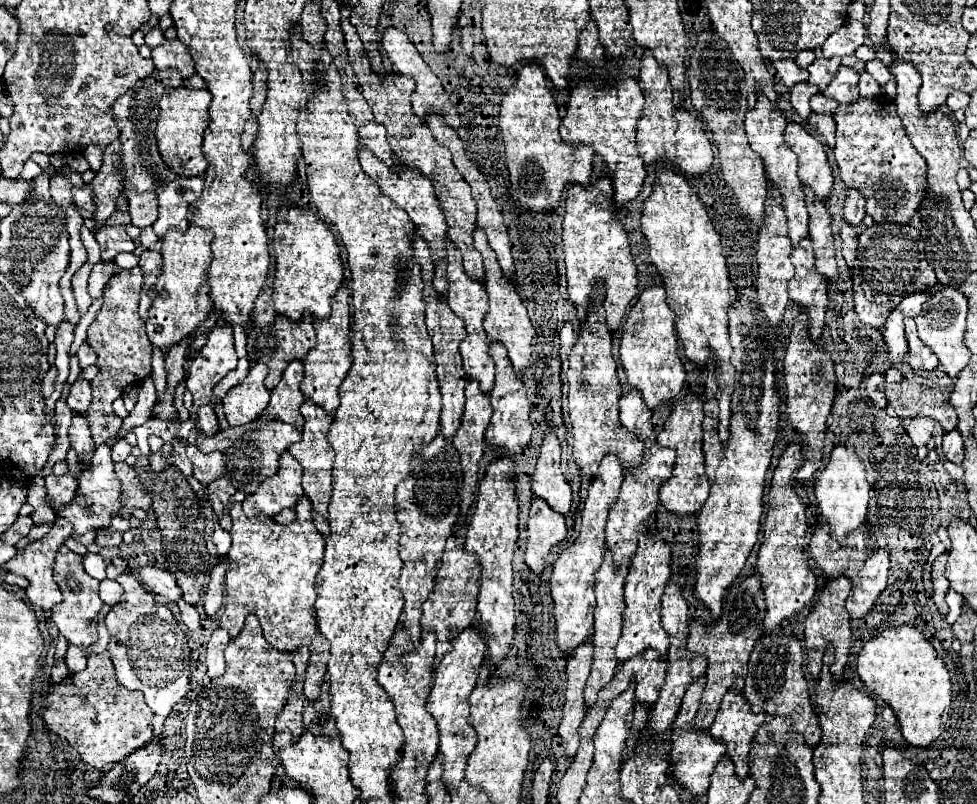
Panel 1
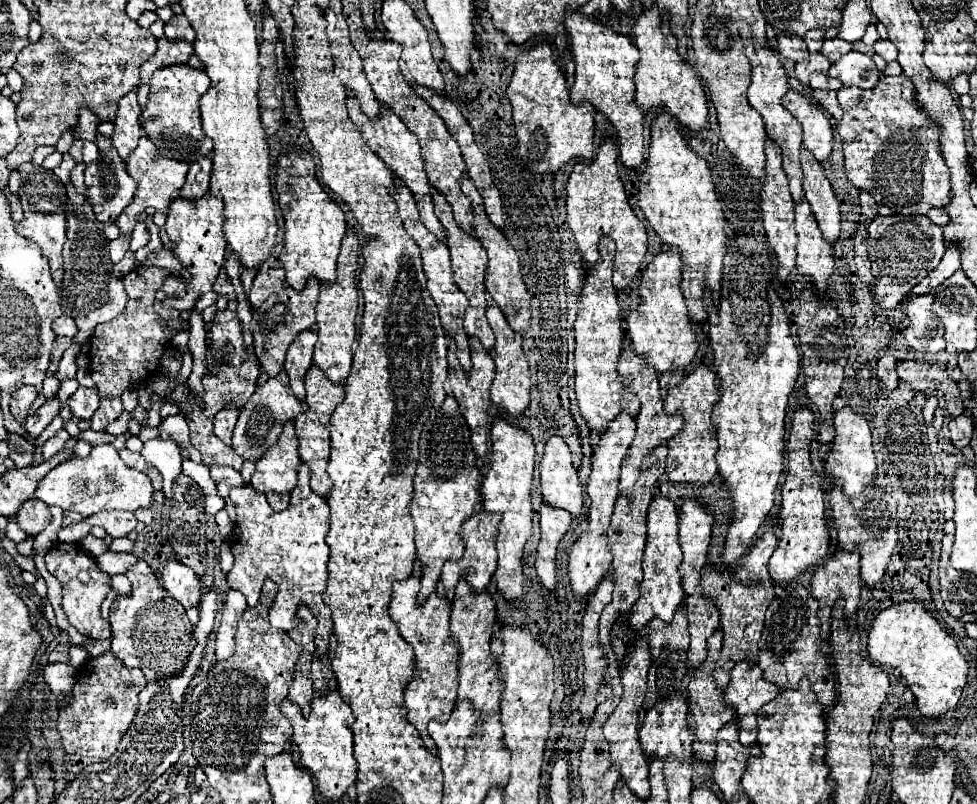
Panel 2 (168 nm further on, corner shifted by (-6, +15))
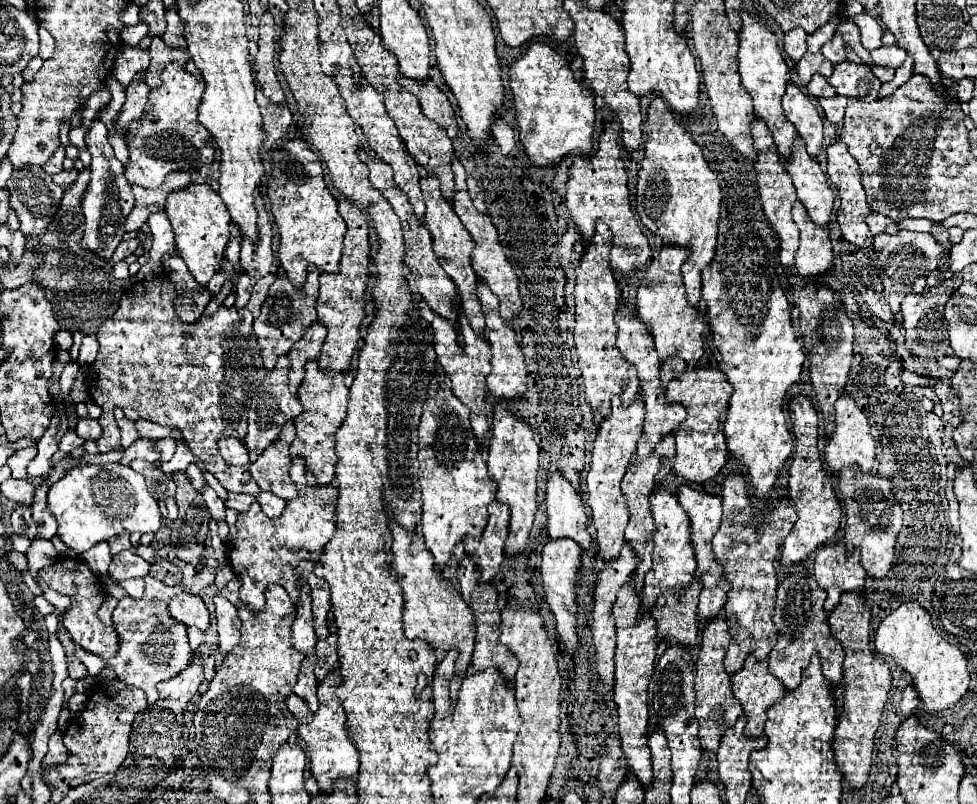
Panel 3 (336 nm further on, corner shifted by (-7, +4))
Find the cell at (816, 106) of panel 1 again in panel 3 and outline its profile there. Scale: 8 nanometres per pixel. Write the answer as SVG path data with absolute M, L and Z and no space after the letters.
M814 74L812 80L808 82L808 92L814 96L814 98L830 98L830 96L836 96L836 90L826 82L824 76L820 74Z

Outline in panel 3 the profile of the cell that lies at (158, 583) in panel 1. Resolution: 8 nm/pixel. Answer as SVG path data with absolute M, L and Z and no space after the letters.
M178 594L168 604L170 616L186 626L196 626L198 630L206 630L210 626L208 608L200 596L192 594Z

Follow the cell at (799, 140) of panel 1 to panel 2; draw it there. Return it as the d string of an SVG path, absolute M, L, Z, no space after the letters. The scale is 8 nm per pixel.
M793 89L783 97L783 107L787 107L789 113L801 123L803 145L813 153L819 163L827 161L833 151L833 131L825 113Z

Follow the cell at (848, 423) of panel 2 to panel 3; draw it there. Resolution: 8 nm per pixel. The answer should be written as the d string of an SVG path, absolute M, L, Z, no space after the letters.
M848 394L840 396L836 402L836 432L828 438L824 454L826 454L826 464L830 470L842 470L844 466L850 466L850 464L858 464L862 472L872 470L874 440L870 436L870 424L866 414L858 408L854 398Z

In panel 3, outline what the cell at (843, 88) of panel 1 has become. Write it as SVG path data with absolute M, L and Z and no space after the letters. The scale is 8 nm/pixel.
M850 60L836 64L828 82L836 88L836 92L840 96L858 98L862 102L876 100L878 90L882 86L882 82L872 74L872 70L868 66L856 64Z

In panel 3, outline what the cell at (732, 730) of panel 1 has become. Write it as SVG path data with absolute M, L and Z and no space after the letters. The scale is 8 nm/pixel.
M746 658L742 670L732 676L734 696L740 700L748 716L746 736L760 736L766 722L766 708L786 694L784 684L768 672L768 658Z

